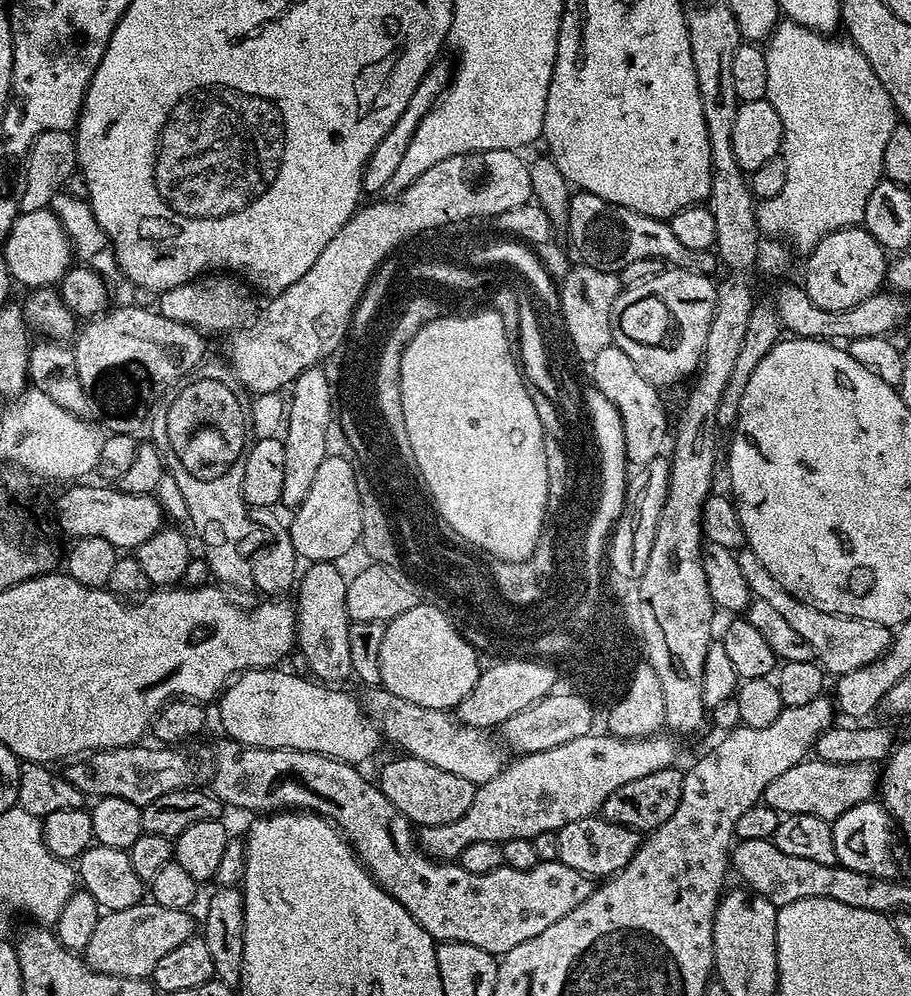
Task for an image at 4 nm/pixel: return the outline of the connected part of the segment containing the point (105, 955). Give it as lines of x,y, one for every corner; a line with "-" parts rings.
144,902
135,908
108,912
96,921
94,930
86,938
88,956
86,963
97,973
118,974
121,977
151,977
156,963
174,946
189,939
188,920
183,911
163,908
161,904

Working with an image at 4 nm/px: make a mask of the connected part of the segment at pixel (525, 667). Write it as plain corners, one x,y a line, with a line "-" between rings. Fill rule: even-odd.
508,664
501,668
492,669
486,676
479,676
474,690
462,698
462,702
456,705
454,716
459,723
469,730
495,729
504,723
506,718
526,710
532,704
536,704
542,697
553,691
551,687
552,673
544,671
544,668
535,668
529,664

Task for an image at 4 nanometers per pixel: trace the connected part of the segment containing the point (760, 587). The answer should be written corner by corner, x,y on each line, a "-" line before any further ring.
740,550
735,553
738,566
742,570
742,578
746,578
749,593
760,600
765,600
778,615
784,619
784,624
796,636
801,636
810,647
816,651
815,659
825,673
836,672
837,677
845,676
847,672
858,670
867,664
875,664
890,643
889,629
878,624
865,624
858,620
850,620
839,616
825,616
808,605
801,603
796,597
784,591
772,575
758,562
758,558
750,550

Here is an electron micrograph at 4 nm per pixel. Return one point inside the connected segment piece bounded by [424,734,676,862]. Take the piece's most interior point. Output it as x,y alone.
540,792

